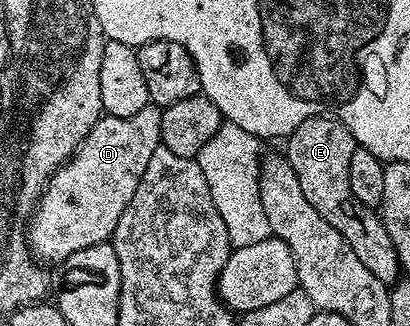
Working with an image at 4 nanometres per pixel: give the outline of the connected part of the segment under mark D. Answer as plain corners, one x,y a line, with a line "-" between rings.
150,105
135,113
135,117
105,115
98,121
82,141
76,155
49,180
27,227
27,239
34,248
37,246
47,258
53,259
56,255
68,257
76,251
112,240
119,221
126,218
129,202
135,197
135,191
147,173
147,165
155,149
162,146
162,112
162,108

